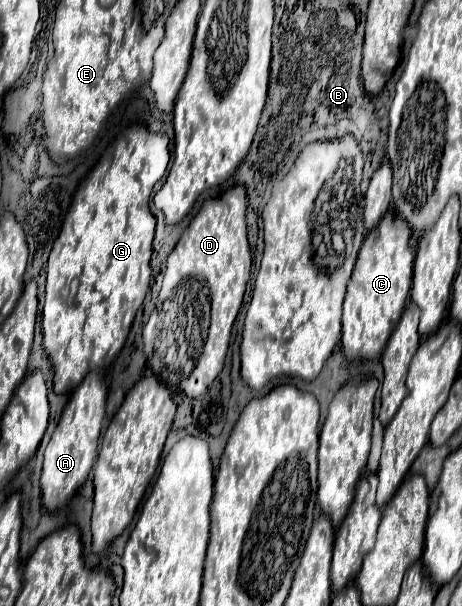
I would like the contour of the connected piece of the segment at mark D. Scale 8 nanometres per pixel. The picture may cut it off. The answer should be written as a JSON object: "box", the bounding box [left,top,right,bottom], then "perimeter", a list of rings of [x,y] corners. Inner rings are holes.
{"box":[142,186,252,398],"perimeter":[[[234,186],[200,208],[168,256],[156,310],[144,326],[142,336],[148,366],[162,384],[190,398],[206,394],[208,386],[224,368],[232,324],[240,312],[252,268],[252,250],[246,236],[246,206],[246,190]],[[164,340],[170,340],[170,360]],[[178,340],[182,340],[182,346],[188,344],[188,350],[174,350],[174,346],[178,348]]]}

